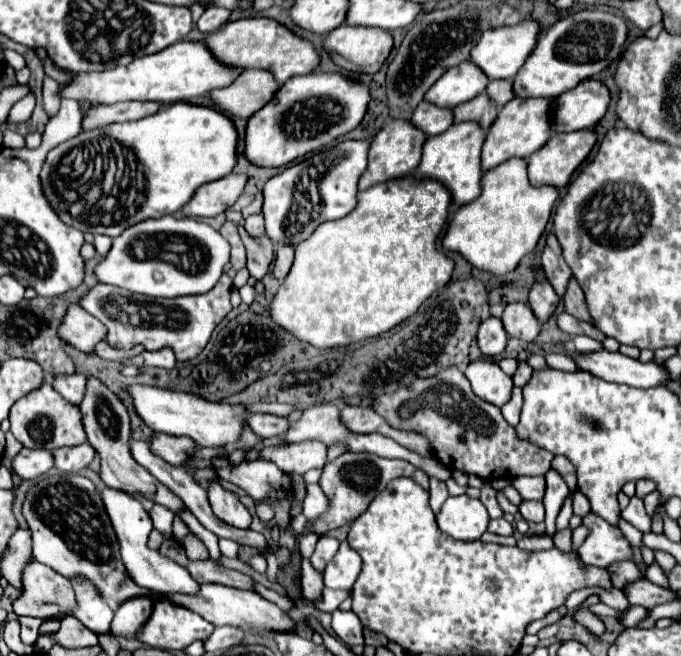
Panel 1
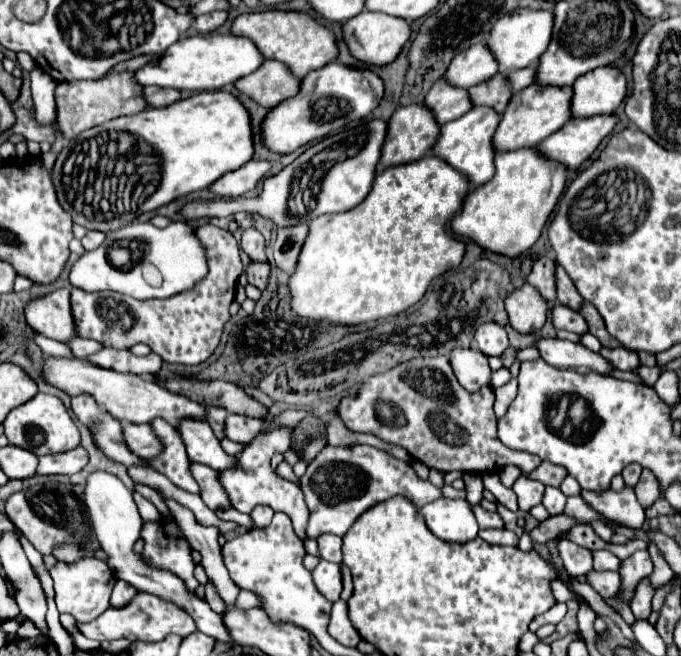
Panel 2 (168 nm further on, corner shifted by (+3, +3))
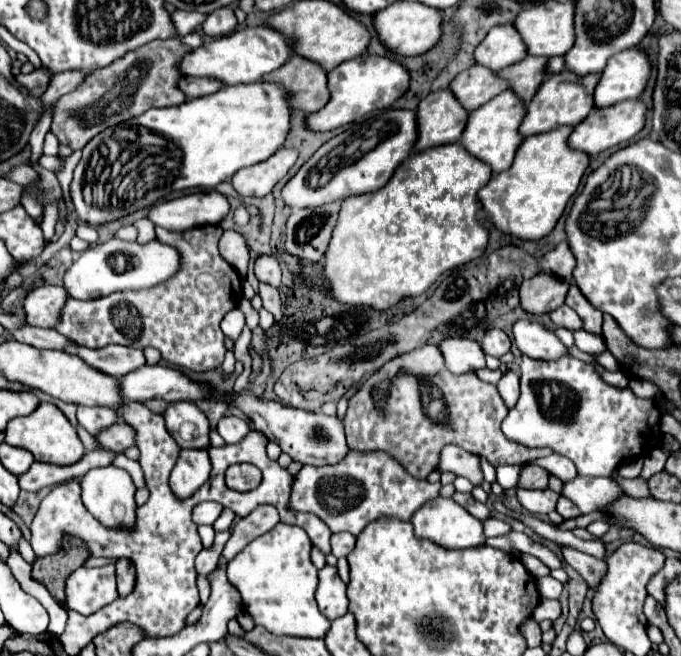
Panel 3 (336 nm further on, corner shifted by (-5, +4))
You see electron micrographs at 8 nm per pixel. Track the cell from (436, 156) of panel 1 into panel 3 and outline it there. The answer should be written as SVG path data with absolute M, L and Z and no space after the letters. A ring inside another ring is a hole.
M507 89L501 95L493 97L483 107L479 107L477 111L471 111L467 127L461 137L461 145L477 159L489 163L495 173L505 171L511 167L511 163L515 159L515 151L523 141L521 133L519 133L519 125L521 125L523 117L525 117L525 105L511 89Z

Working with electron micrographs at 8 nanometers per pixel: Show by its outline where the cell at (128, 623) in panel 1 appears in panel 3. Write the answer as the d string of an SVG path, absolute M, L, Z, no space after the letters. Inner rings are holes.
M117 559L117 591L119 595L129 595L129 591L135 587L135 567L129 559Z

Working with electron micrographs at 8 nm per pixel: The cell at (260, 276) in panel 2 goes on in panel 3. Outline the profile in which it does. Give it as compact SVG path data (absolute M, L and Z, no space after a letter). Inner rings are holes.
M261 283L261 285L259 285L259 297L263 299L263 309L267 309L267 311L275 317L275 323L279 323L279 321L283 319L279 293L277 293L277 291L273 291L271 287L265 287L265 285Z

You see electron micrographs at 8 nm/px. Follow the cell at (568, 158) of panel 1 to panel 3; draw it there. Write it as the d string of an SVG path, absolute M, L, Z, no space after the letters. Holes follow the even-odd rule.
M635 99L635 101L621 101L615 103L611 107L605 109L593 109L571 133L569 137L569 145L573 145L573 149L581 149L589 155L597 155L609 147L615 147L623 141L629 141L631 137L635 137L643 125L645 125L645 117L647 117L647 107L643 101Z

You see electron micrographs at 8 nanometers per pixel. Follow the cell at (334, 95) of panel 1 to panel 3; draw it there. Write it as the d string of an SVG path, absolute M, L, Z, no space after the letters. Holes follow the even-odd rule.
M359 55L353 61L345 61L333 71L329 71L329 91L331 101L325 109L311 113L307 117L307 125L313 131L333 131L347 123L353 123L361 119L363 115L377 111L377 109L389 109L407 89L409 89L411 75L405 65L401 65L395 59L379 57L379 55Z

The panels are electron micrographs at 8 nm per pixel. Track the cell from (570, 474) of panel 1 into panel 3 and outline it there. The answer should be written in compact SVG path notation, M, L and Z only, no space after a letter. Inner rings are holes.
M523 465L519 473L517 487L521 489L545 489L549 479L549 471L539 465Z

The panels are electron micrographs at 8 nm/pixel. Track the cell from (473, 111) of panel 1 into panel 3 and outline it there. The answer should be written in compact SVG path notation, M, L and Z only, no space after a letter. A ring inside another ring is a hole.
M527 55L523 61L513 63L499 71L501 77L511 81L511 89L521 97L523 103L529 103L541 83L547 79L547 57Z

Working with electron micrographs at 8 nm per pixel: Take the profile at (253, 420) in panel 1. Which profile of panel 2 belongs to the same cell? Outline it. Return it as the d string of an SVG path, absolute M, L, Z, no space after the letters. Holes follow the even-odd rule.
M229 414L225 434L229 440L245 444L251 442L253 436L257 436L263 428L265 428L265 420L261 418L251 418L245 414Z

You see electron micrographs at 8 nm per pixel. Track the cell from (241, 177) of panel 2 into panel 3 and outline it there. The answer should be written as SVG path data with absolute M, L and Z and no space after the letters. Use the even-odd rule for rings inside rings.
M281 147L267 161L241 169L233 175L233 187L245 197L265 197L297 161L297 149Z

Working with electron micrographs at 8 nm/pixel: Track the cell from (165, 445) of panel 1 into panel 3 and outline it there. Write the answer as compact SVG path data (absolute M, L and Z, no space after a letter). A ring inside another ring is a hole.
M117 421L111 427L107 427L101 433L97 433L95 441L101 445L101 449L121 453L123 449L133 445L133 429L127 423Z

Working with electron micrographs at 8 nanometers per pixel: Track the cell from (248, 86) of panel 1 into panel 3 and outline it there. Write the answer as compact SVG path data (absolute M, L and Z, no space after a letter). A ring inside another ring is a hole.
M293 55L285 67L265 75L263 81L285 85L291 93L291 105L307 113L319 111L329 101L327 71L301 55Z

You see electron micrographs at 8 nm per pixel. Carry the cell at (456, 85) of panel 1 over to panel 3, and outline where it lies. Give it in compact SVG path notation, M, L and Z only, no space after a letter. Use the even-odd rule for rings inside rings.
M513 23L493 27L475 51L477 63L501 71L527 57L527 45Z

